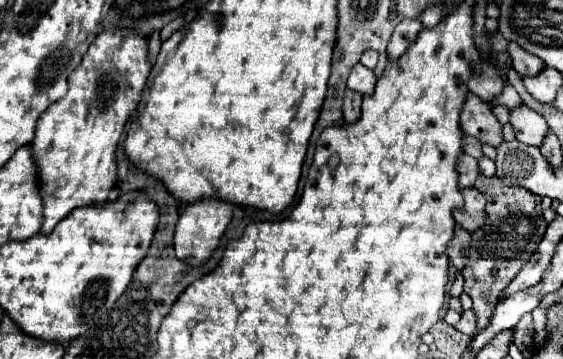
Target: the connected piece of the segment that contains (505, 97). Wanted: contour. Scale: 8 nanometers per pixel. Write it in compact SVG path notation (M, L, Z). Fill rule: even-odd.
M507 84L493 106L497 106L497 104L503 104L503 106L507 106L509 110L513 110L513 108L521 108L521 106L523 106L523 100L521 100L521 96L515 92L515 88Z

